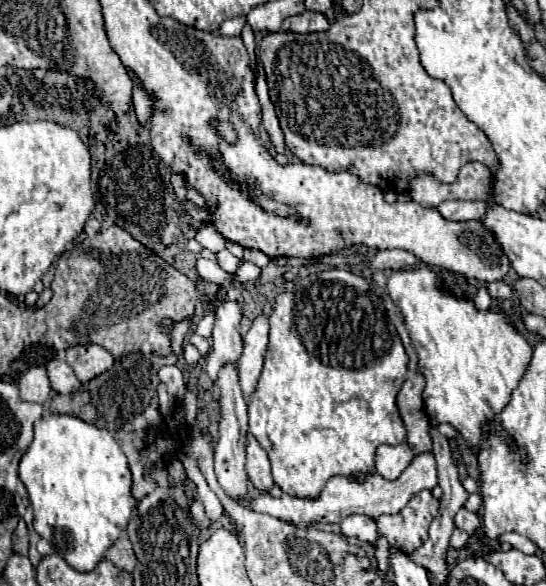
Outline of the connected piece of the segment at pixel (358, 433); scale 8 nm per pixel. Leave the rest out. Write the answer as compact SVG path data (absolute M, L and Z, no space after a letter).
M332 269L332 271L322 271L316 275L302 277L284 291L282 295L276 297L274 301L274 311L270 315L270 343L268 351L264 357L264 369L258 379L256 391L252 397L248 397L248 431L258 439L258 443L264 447L264 451L270 457L272 463L272 475L274 483L288 495L292 497L316 497L316 493L322 493L324 481L328 477L368 477L368 473L374 471L374 453L376 447L382 443L388 445L400 445L406 441L406 429L400 419L398 407L396 407L396 395L404 383L404 373L408 367L408 355L404 351L404 345L392 325L392 321L386 317L386 309L378 297L372 295L370 285L360 277L354 275L352 271L342 271L342 269Z

